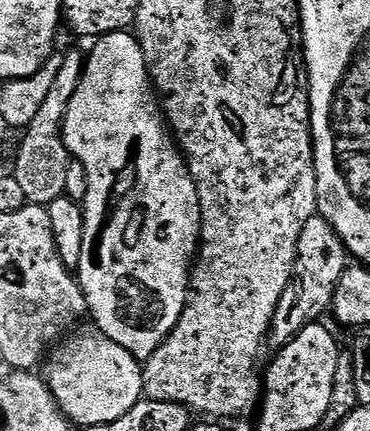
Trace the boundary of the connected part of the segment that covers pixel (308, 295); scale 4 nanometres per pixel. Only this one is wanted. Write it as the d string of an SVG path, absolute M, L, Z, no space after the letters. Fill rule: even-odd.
M315 214L308 222L304 222L304 230L298 239L296 264L296 271L290 277L284 298L293 308L300 309L303 321L310 322L321 317L318 315L325 308L327 311L328 299L331 297L334 286L348 267L346 245L335 235L334 228L324 217Z

